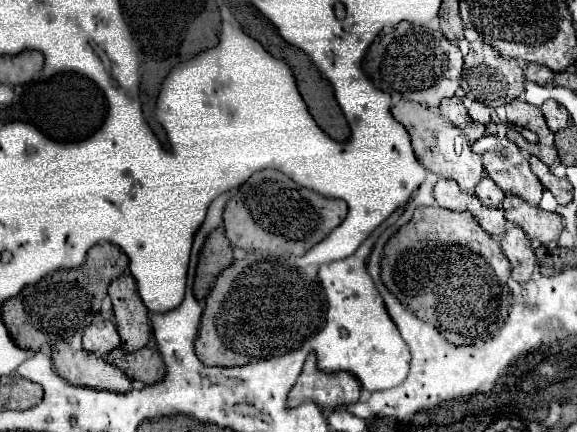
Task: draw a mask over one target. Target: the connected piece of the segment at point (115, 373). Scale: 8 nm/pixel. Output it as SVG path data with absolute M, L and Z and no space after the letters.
M57 341L51 349L55 371L73 385L97 387L115 393L125 393L131 389L131 379L107 363L103 357L89 351L73 351L67 341Z

